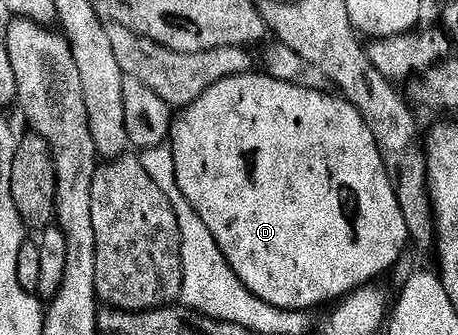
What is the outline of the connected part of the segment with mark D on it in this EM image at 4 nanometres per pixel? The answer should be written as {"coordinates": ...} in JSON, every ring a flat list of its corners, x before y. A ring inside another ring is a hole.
{"coordinates":[[248,71,236,77,221,79,221,83,213,83,213,87,209,87,193,104,180,112,183,113,180,117,178,114,172,120,169,144,173,151,177,187,181,187,181,195,189,199,193,211,201,215,201,223,205,223,205,227,209,227,209,232,213,234,213,239,217,239,221,255,225,255,229,267,233,267,233,271,250,293,278,309,315,311,318,305,330,306,348,293,378,282,382,273,387,275,392,272,400,258,408,252,406,249,409,249,405,215,401,215,397,195,393,195,393,183,389,183,389,177,385,175,385,165,381,163,373,133,369,131,357,107,344,101,342,96,331,97,330,92,305,91,305,87,281,83,267,76,266,72,255,72]]}

